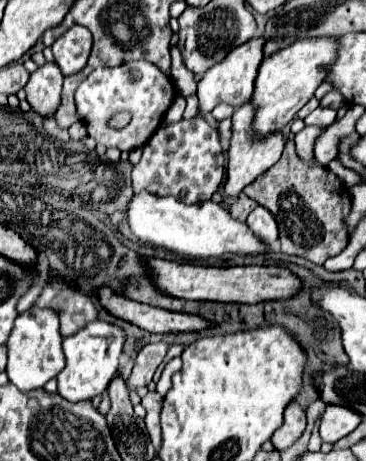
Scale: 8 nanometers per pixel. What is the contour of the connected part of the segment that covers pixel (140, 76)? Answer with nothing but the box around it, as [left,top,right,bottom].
[75,59,177,151]

